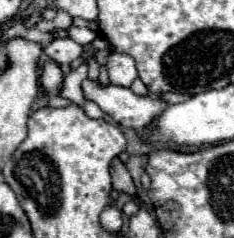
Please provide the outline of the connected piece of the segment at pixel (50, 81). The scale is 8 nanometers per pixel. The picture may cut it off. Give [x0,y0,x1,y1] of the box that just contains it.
[38,60,64,96]

